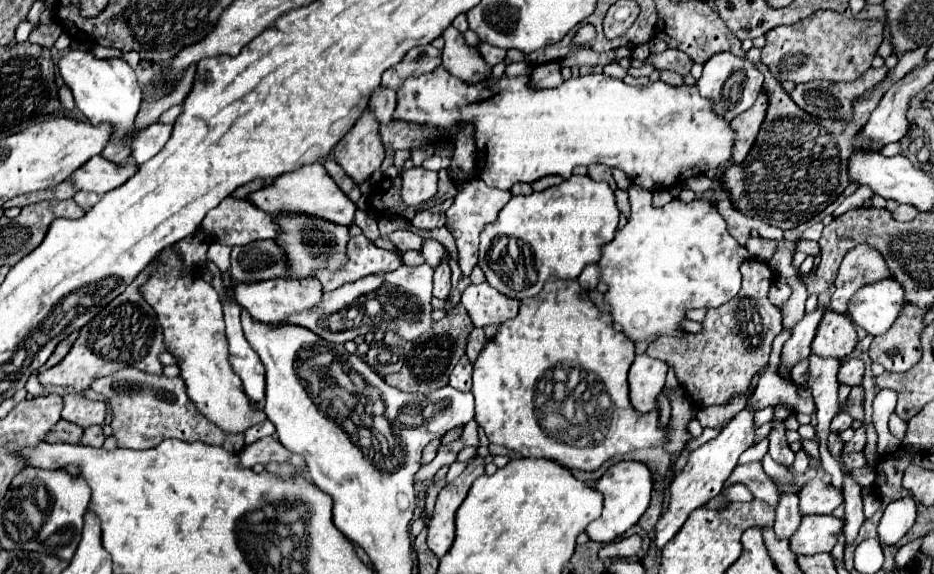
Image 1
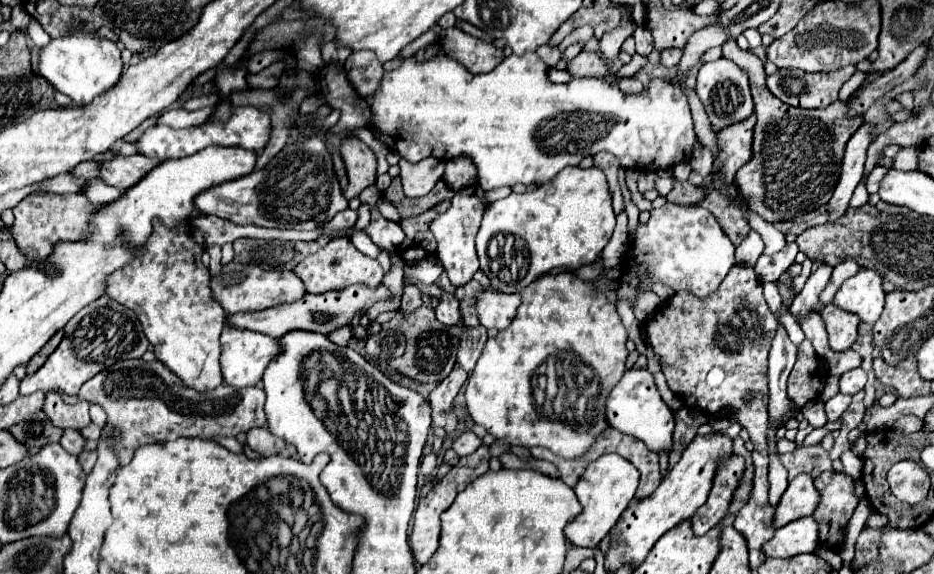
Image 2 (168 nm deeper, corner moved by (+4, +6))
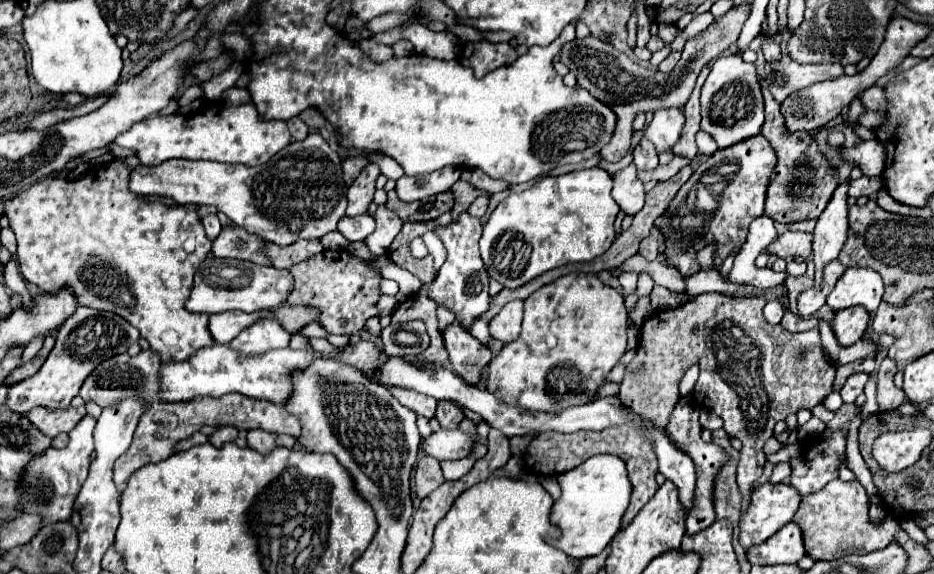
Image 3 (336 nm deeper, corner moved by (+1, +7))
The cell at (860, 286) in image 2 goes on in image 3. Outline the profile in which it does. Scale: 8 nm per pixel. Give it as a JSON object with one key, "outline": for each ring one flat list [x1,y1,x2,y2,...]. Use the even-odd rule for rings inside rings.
{"outline":[[846,268,828,294,826,304,834,312,850,306,864,306,868,312,874,312,882,302,882,292,884,286,878,272,872,272,870,268]]}

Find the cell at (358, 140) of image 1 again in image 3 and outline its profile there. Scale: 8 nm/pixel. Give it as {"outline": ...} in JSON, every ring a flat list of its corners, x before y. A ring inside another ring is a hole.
{"outline":[[368,164,368,168,364,168,364,172,356,178,356,182,348,188,348,210,346,216,360,216,368,212,368,206,374,198,374,190,376,190,376,178,380,174,378,164]]}

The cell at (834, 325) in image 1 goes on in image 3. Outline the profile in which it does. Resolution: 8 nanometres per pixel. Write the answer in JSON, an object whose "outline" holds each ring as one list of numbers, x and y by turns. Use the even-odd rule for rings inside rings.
{"outline":[[854,306,848,310,836,312,836,318,832,320,832,328,840,344,852,346,854,342,862,340,868,322,870,322,868,310,864,306]]}

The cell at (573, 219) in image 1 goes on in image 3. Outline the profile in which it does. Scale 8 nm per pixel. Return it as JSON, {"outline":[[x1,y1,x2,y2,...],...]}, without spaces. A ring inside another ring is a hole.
{"outline":[[596,166,562,176,548,176,524,192,510,194,490,214,490,220,484,226,484,234,480,238,480,254,490,278,498,280,504,288,520,288,522,284,552,268,560,268,568,262,590,262,596,256,602,256,616,238,614,220,620,212,620,206,610,192,612,176]]}

